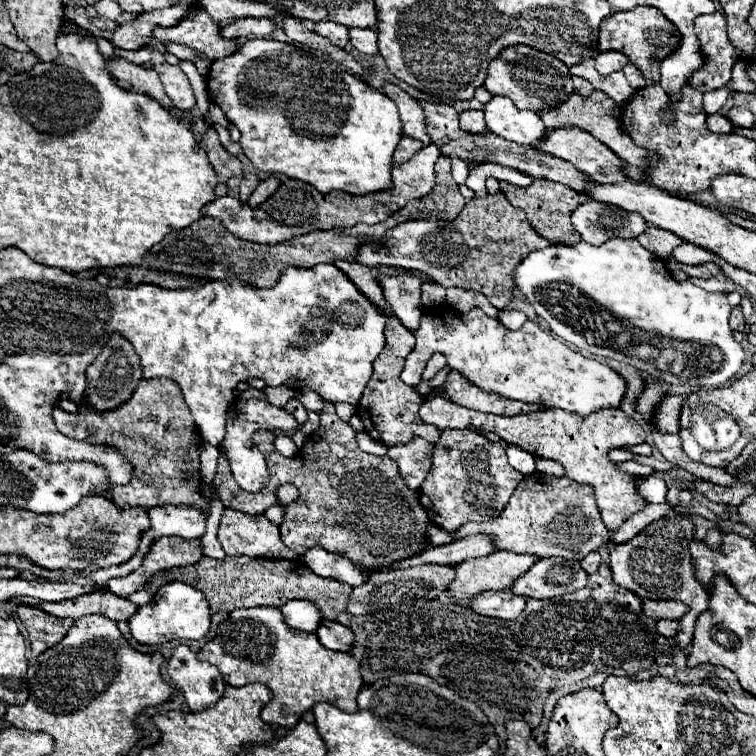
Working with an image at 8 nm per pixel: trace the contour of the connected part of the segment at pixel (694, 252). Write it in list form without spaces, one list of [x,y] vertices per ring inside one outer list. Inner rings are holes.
[[[682,242],[678,248],[674,248],[672,256],[682,262],[682,264],[704,264],[704,262],[712,262],[712,252],[696,246],[696,244],[688,244]]]

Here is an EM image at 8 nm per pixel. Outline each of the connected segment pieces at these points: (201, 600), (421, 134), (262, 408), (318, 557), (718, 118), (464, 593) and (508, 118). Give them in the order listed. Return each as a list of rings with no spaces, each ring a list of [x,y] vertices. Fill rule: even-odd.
[[[168,582],[164,584],[152,602],[140,606],[136,614],[130,618],[130,632],[140,644],[162,644],[174,638],[198,640],[204,638],[210,630],[210,606],[204,594],[184,582]]]
[[[386,84],[384,92],[390,100],[396,102],[396,106],[400,110],[404,134],[412,136],[416,140],[422,140],[422,144],[428,146],[430,140],[428,140],[428,134],[426,134],[426,116],[424,116],[424,110],[420,108],[420,104],[414,98],[410,98],[402,88],[398,88],[394,84]]]
[[[238,398],[234,401],[227,415],[226,434],[224,440],[218,444],[218,450],[228,458],[232,474],[234,474],[234,478],[240,484],[242,490],[246,490],[246,492],[258,492],[258,490],[262,490],[268,484],[268,466],[264,462],[264,456],[254,446],[252,434],[256,430],[292,432],[296,428],[298,428],[298,422],[292,420],[292,416],[288,412],[284,412],[278,406],[272,406],[266,400],[254,400],[254,398],[245,400]]]
[[[315,546],[310,549],[310,552],[306,552],[302,556],[302,562],[318,576],[324,576],[324,578],[334,578],[338,582],[344,582],[352,588],[364,584],[368,580],[368,574],[362,576],[354,564],[346,558],[332,554],[319,546]]]
[[[714,114],[714,116],[708,116],[708,128],[716,134],[730,134],[734,130],[734,126],[730,124],[730,120],[722,114]]]
[[[496,550],[488,556],[482,558],[472,558],[472,560],[464,560],[462,564],[456,564],[456,578],[448,588],[448,594],[452,598],[474,598],[476,594],[482,594],[486,590],[508,590],[516,578],[520,578],[524,572],[528,572],[528,568],[532,568],[532,564],[536,564],[536,556],[532,554],[516,554],[516,552],[508,552],[508,550]]]
[[[492,98],[484,106],[484,114],[490,132],[522,146],[534,144],[546,132],[546,126],[536,112],[518,110],[508,98]]]

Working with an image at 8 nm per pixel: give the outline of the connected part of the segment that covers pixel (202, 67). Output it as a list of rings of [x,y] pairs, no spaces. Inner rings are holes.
[[[192,8],[190,14],[172,28],[156,28],[154,36],[160,44],[186,44],[204,58],[194,58],[192,64],[206,78],[210,64],[218,58],[226,58],[236,52],[238,40],[224,40],[220,36],[220,26],[200,8]]]

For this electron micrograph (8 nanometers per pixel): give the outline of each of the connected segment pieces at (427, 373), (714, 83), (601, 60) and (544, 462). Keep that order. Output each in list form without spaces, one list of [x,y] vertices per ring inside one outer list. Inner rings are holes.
[[[438,354],[436,358],[432,358],[432,360],[428,362],[428,366],[426,366],[426,370],[424,370],[424,376],[422,376],[422,378],[424,378],[424,380],[430,380],[430,378],[432,378],[438,370],[442,370],[444,366],[446,366],[446,358]]]
[[[722,12],[696,18],[696,34],[702,42],[706,64],[690,78],[692,82],[688,86],[700,92],[712,92],[730,82],[732,66],[736,64],[738,54],[728,40],[726,20]]]
[[[600,52],[596,56],[596,70],[602,76],[608,76],[616,70],[622,70],[628,64],[628,58],[622,52]]]
[[[536,458],[536,468],[538,468],[538,472],[548,474],[548,476],[556,476],[556,478],[564,476],[562,464],[558,464],[554,460],[548,460],[548,458]]]

